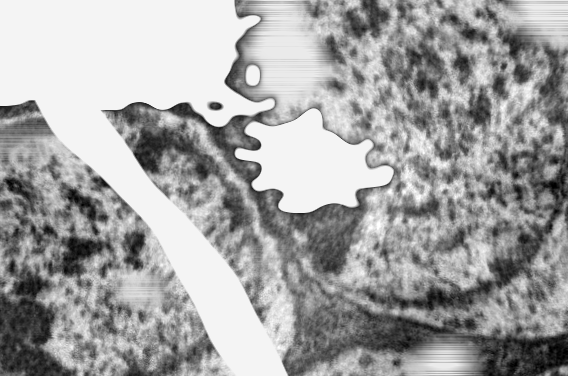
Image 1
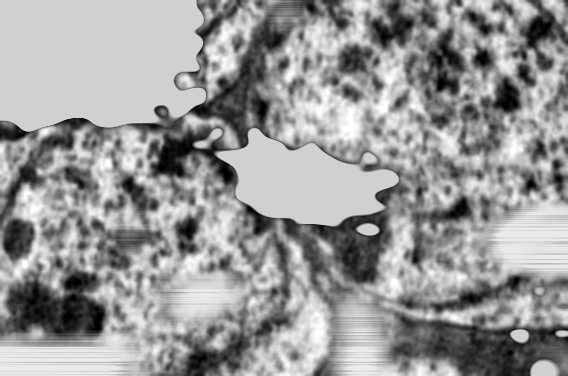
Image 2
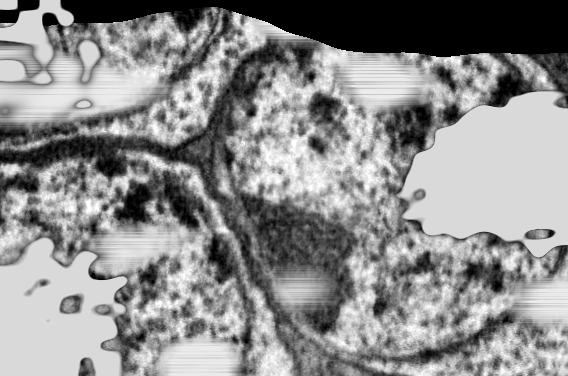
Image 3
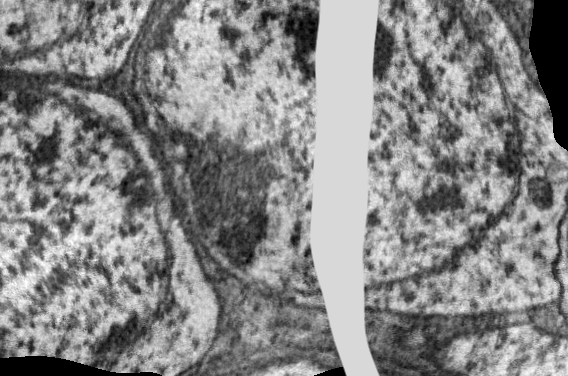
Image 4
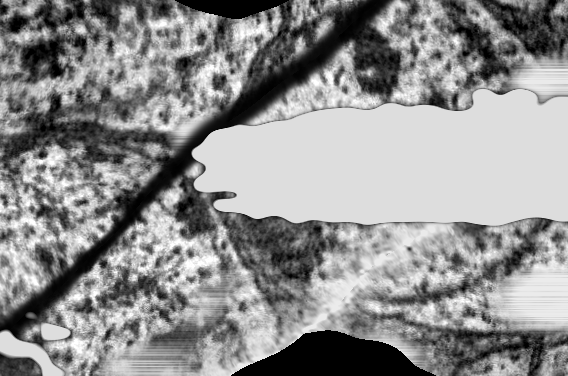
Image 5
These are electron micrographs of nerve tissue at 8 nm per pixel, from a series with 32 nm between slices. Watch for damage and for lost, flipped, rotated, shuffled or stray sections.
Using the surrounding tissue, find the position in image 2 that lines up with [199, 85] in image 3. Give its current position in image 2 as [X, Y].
[231, 38]

